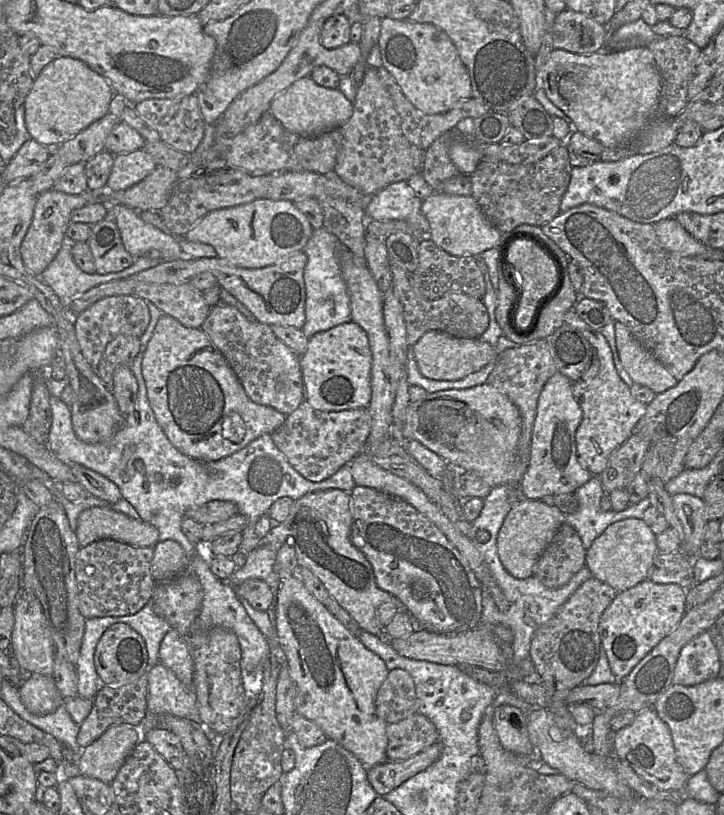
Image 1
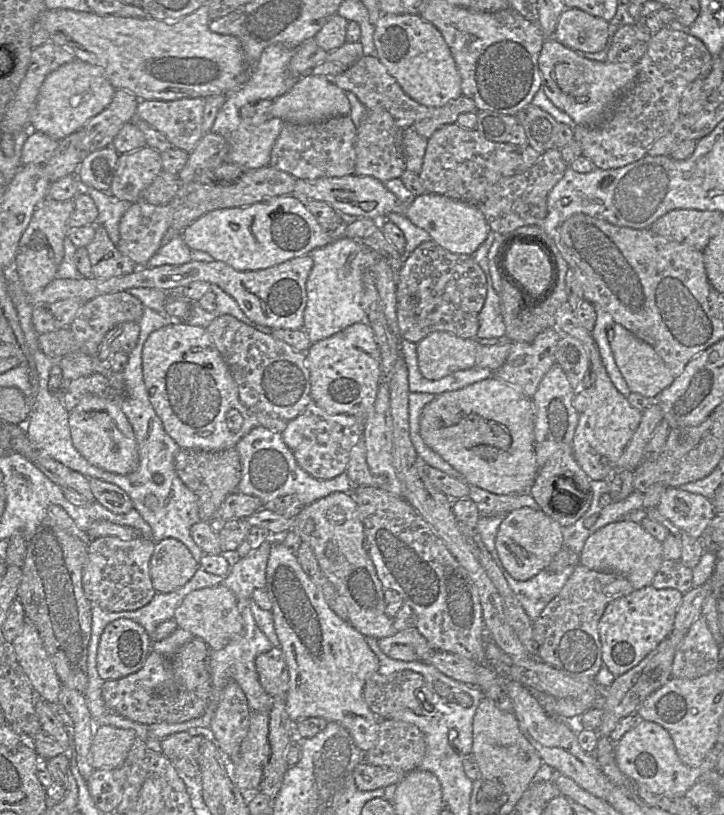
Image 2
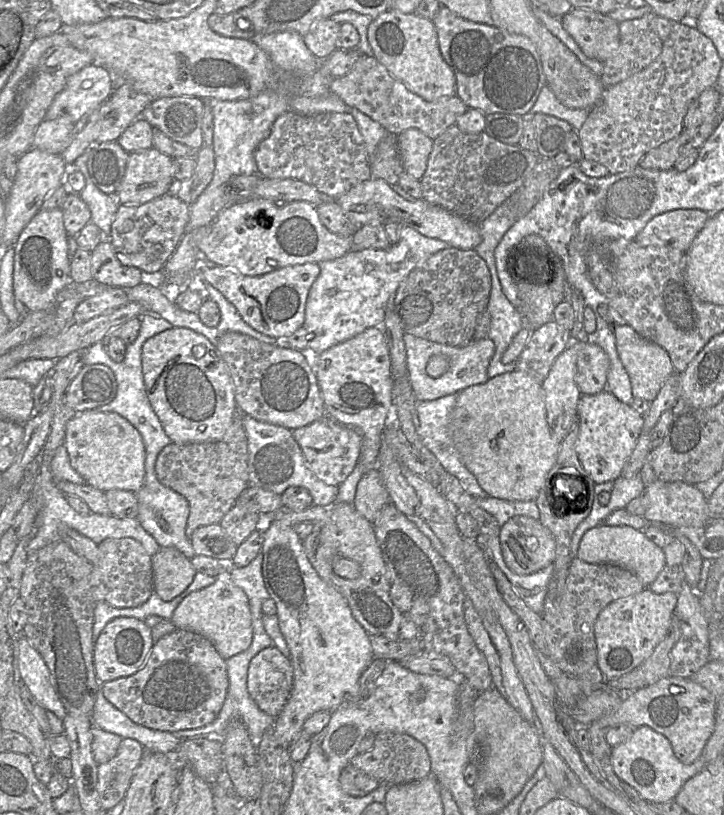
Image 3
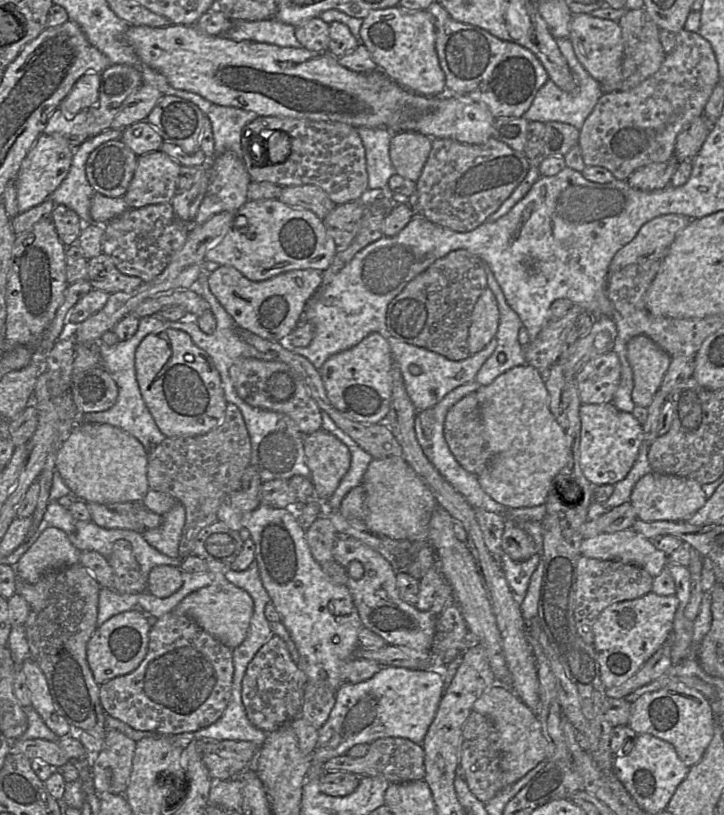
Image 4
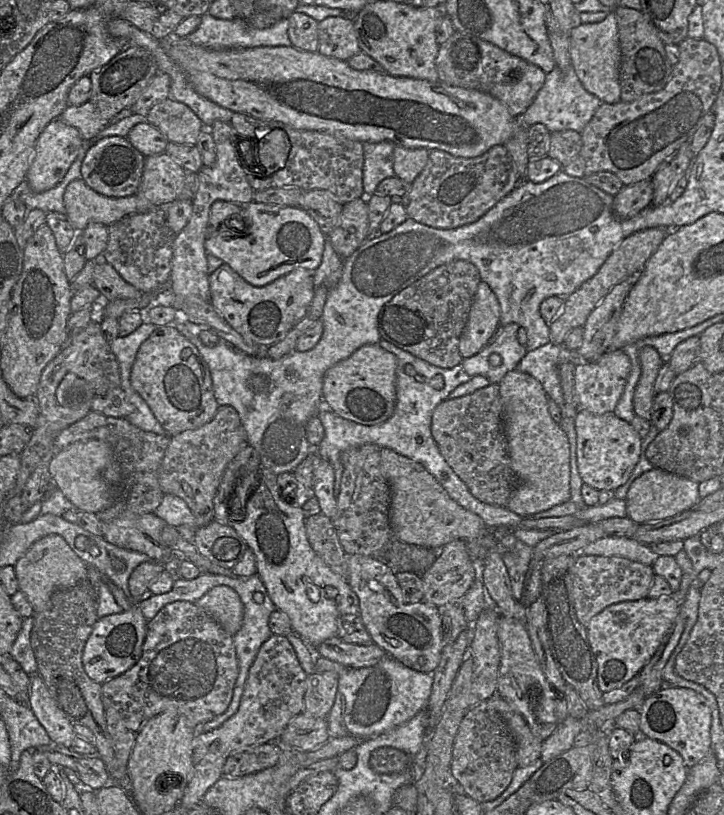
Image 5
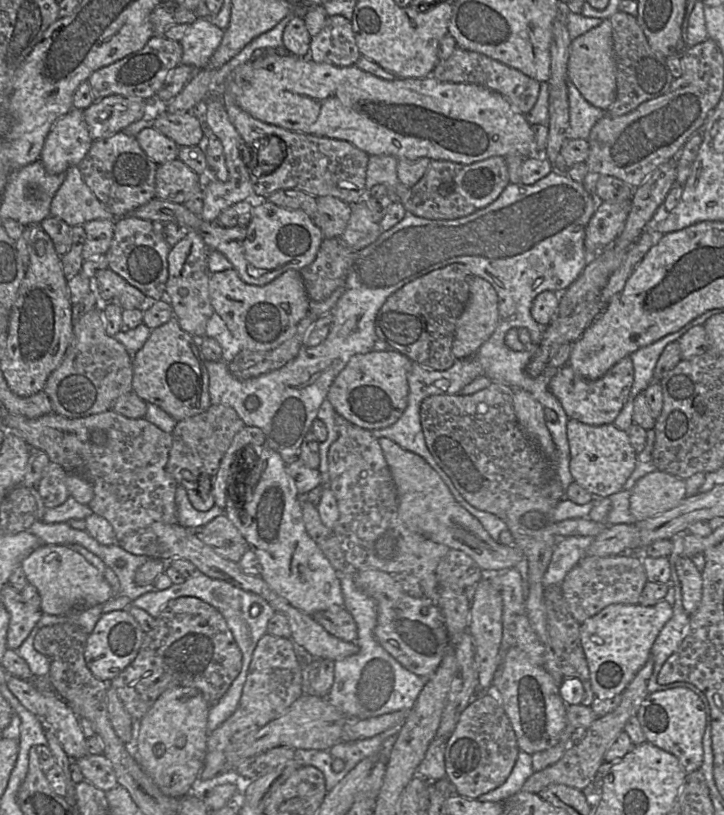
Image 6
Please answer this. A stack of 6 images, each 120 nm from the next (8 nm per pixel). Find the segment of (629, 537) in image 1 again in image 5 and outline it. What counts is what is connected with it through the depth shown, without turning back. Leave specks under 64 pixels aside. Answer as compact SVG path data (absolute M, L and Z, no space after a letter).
M605 536L581 550L583 555L620 556L629 560L652 566L659 555L650 546L632 537Z

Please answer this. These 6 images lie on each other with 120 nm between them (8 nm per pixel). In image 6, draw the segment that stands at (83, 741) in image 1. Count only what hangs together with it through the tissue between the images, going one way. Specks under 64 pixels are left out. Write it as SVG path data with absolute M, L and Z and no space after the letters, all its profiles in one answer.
M195 597L170 600L155 618L155 627L144 638L135 659L111 682L126 712L139 722L157 698L168 688L191 687L201 692L206 701L216 703L239 675L242 654L223 616L210 604Z

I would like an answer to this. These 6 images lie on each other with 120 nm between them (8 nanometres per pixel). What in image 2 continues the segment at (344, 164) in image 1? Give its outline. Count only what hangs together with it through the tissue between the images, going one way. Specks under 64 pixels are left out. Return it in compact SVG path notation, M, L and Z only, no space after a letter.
M384 109L367 111L357 128L355 153L356 176L370 176L385 184L389 180L400 179L406 170L402 130L396 125L391 114Z

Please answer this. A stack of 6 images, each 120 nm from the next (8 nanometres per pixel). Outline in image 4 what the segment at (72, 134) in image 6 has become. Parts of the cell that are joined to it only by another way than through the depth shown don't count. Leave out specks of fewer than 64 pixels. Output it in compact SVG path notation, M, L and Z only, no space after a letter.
M41 133L21 163L16 177L19 213L37 206L50 197L67 176L74 149L60 134Z

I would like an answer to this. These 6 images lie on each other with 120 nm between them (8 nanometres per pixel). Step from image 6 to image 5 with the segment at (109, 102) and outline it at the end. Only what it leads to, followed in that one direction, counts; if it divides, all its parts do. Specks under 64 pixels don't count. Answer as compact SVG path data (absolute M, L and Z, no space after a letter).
M91 100L79 106L68 105L60 118L67 124L77 128L85 143L95 141L98 133L112 121L103 118L99 109Z

